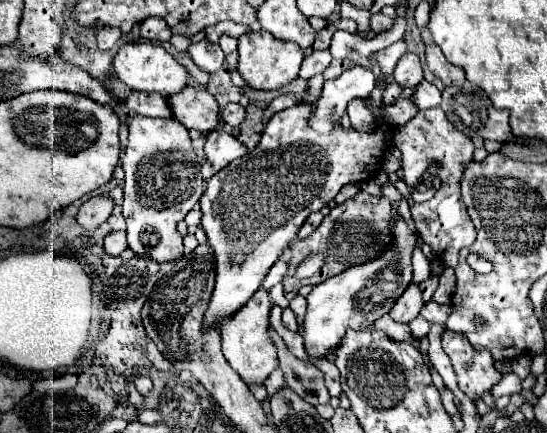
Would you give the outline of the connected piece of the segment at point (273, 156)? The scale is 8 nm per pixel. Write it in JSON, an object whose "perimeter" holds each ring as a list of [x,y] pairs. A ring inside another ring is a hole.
{"perimeter":[[[306,102],[276,112],[268,120],[258,146],[208,180],[206,192],[200,198],[200,224],[206,230],[208,244],[216,254],[216,288],[206,310],[206,324],[222,324],[228,316],[232,316],[232,312],[242,308],[242,304],[246,304],[246,300],[250,300],[250,296],[262,286],[272,264],[296,238],[304,220],[312,212],[320,212],[330,200],[334,200],[342,186],[352,182],[358,184],[372,178],[376,172],[376,164],[380,170],[382,154],[392,146],[392,126],[386,122],[378,124],[372,134],[356,132],[354,128],[344,130],[342,124],[338,124],[338,132],[322,136],[320,132],[314,132],[310,124],[306,124],[306,120],[310,120],[310,112],[314,112],[314,108],[310,108]]]}

